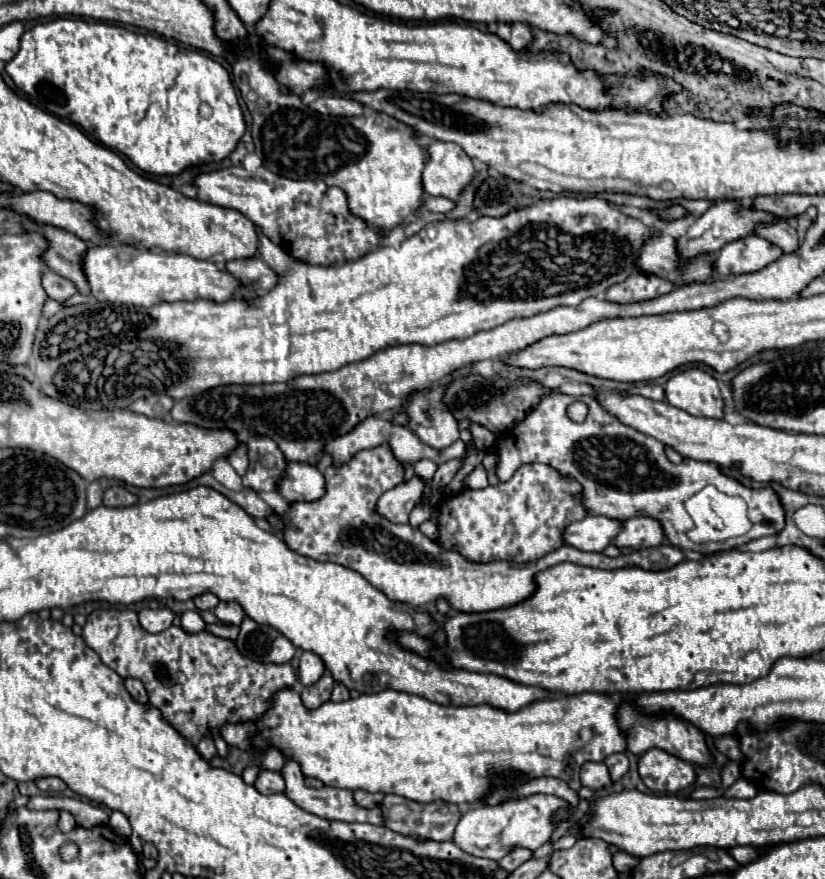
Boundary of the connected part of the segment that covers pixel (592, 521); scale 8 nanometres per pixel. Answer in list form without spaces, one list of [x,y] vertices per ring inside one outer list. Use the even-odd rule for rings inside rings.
[[[586,515],[582,521],[574,521],[572,525],[568,525],[564,539],[568,545],[580,551],[602,553],[620,531],[622,531],[622,521],[618,519]]]

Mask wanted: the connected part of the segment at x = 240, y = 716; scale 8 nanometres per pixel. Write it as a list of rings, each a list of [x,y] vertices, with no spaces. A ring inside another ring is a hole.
[[[98,609],[82,633],[86,645],[94,649],[102,663],[122,677],[136,677],[144,683],[148,699],[162,715],[194,745],[210,729],[224,723],[256,721],[268,709],[272,693],[296,685],[292,663],[256,663],[242,657],[230,639],[214,637],[208,631],[184,633],[180,627],[168,627],[162,633],[148,633],[140,627],[132,609]]]

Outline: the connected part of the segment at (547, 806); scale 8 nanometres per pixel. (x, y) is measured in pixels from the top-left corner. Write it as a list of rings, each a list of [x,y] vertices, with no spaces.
[[[532,795],[532,797],[522,797],[522,799],[510,799],[510,801],[504,801],[494,807],[476,805],[460,817],[452,841],[462,851],[466,851],[474,857],[486,857],[486,859],[494,859],[494,861],[502,859],[506,853],[510,853],[516,847],[528,847],[534,851],[550,839],[550,835],[554,831],[552,815],[562,807],[568,807],[568,803],[558,797],[550,797],[550,795]]]

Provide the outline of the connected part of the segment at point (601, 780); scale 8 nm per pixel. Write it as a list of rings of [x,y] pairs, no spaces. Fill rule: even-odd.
[[[592,761],[582,765],[580,781],[584,787],[590,787],[590,789],[604,789],[604,787],[612,785],[612,779],[610,779],[606,765],[604,763],[592,763]]]

